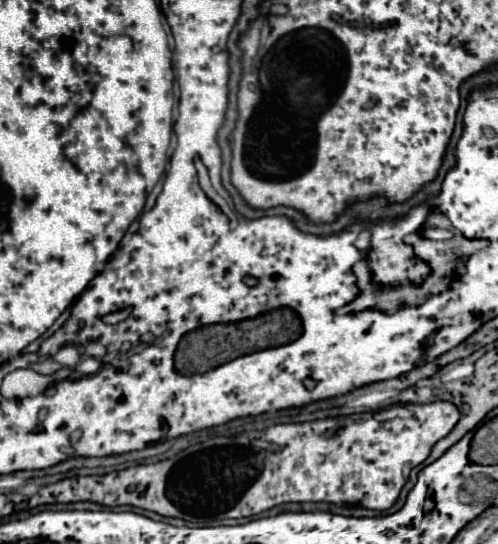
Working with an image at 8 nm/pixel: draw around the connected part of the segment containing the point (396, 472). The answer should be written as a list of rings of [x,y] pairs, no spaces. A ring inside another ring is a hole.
[[[433,402],[433,404],[423,404],[423,406],[413,406],[413,414],[419,414],[419,416],[411,416],[407,420],[401,420],[401,418],[395,418],[395,420],[385,420],[385,422],[379,422],[375,418],[373,412],[365,412],[361,416],[355,416],[355,418],[337,418],[337,420],[315,420],[315,422],[303,422],[303,424],[277,424],[273,428],[267,428],[263,432],[251,432],[251,434],[243,434],[243,440],[233,440],[233,438],[215,438],[207,444],[201,444],[201,446],[207,446],[207,448],[201,448],[201,446],[195,446],[195,448],[189,448],[181,454],[177,454],[175,458],[169,458],[169,460],[163,460],[163,462],[155,462],[155,464],[139,464],[139,466],[133,466],[133,468],[125,468],[125,470],[119,470],[119,472],[111,472],[111,474],[105,474],[105,476],[77,476],[77,478],[65,478],[65,480],[59,480],[55,484],[49,484],[49,486],[43,486],[39,490],[39,494],[31,496],[31,508],[37,508],[37,506],[43,506],[43,504],[53,504],[53,502],[61,502],[61,504],[69,504],[69,502],[81,502],[81,500],[89,500],[89,502],[97,502],[97,504],[103,504],[103,506],[137,506],[137,508],[143,508],[143,510],[151,510],[151,512],[157,512],[161,516],[171,516],[171,518],[183,518],[183,520],[189,520],[189,522],[205,522],[205,520],[225,520],[225,518],[243,518],[243,516],[255,516],[263,510],[269,510],[277,504],[283,504],[283,502],[331,502],[331,504],[363,504],[365,508],[371,508],[371,510],[387,510],[395,504],[401,488],[405,486],[407,478],[409,478],[409,472],[419,466],[431,452],[431,448],[441,440],[445,438],[453,428],[455,424],[459,422],[459,410],[455,408],[455,404],[451,402]],[[335,428],[335,436],[333,438],[327,438],[325,432],[327,430],[333,430]]]

